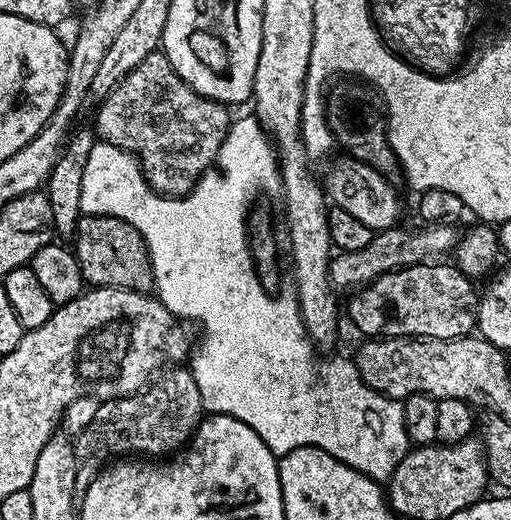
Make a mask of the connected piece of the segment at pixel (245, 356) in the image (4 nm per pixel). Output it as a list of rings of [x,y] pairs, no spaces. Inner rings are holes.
[[[235,119],[231,123],[214,165],[200,177],[198,185],[187,196],[167,198],[152,191],[142,175],[142,165],[138,163],[137,156],[125,152],[120,146],[94,143],[92,154],[88,154],[88,166],[84,166],[82,211],[87,216],[115,216],[136,226],[146,244],[146,253],[150,255],[158,299],[178,319],[186,322],[198,320],[205,334],[191,355],[190,369],[200,389],[202,407],[207,413],[234,416],[244,422],[276,456],[286,455],[292,449],[323,448],[365,476],[379,482],[389,481],[411,447],[401,403],[367,386],[353,359],[334,356],[322,365],[314,364],[316,348],[302,324],[297,299],[293,295],[274,296],[278,294],[271,294],[263,288],[262,279],[258,277],[258,269],[250,254],[248,235],[248,213],[252,208],[250,192],[263,188],[266,192],[277,193],[280,177],[276,149],[270,137],[263,132],[257,119],[249,119]],[[312,386],[316,389],[312,392],[313,410],[306,418],[310,436],[306,436],[302,429],[306,412],[302,407],[310,400],[306,387]]]

